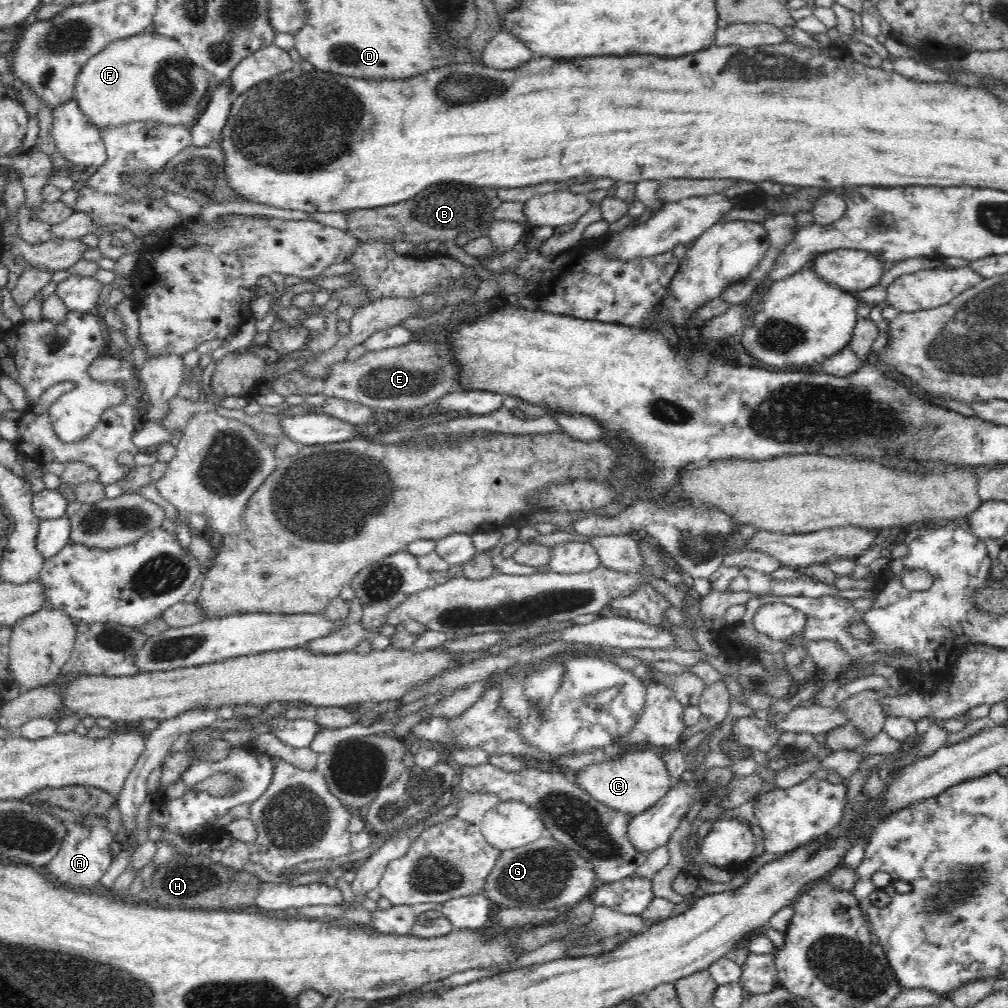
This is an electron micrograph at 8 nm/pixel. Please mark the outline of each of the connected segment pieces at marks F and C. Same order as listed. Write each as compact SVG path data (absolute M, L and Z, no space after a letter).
M158 31L128 36L106 45L102 52L96 53L83 66L78 74L73 98L77 100L80 110L103 131L132 122L159 122L160 124L182 124L191 128L200 114L198 104L208 97L208 74L204 68L196 66L187 55L186 49L178 40L162 36Z
M648 745L640 749L627 749L617 759L589 764L576 771L574 782L594 800L620 813L638 815L654 806L674 786L662 759L660 749Z

